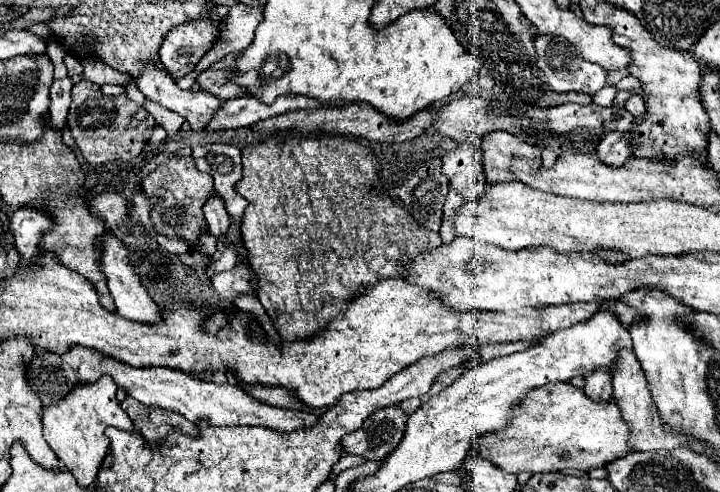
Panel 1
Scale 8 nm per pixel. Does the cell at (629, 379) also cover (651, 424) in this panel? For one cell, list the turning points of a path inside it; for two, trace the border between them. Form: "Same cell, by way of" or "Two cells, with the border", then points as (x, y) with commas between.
Same cell, by way of (635, 418)

